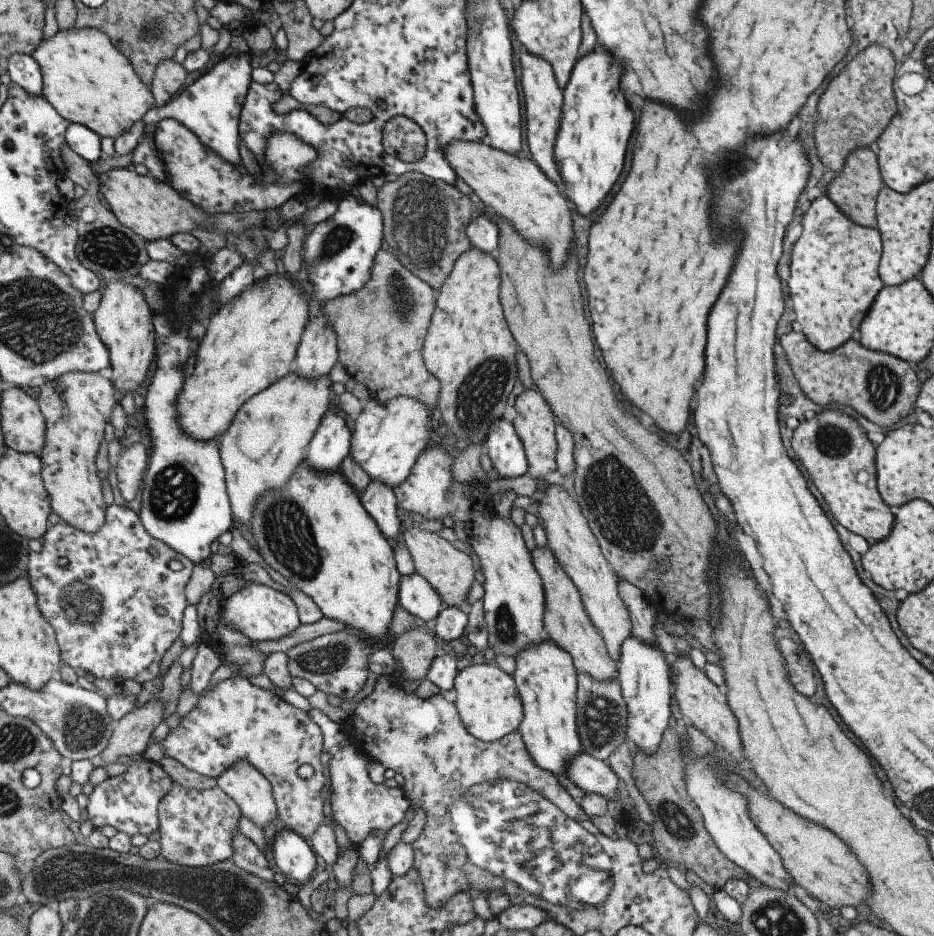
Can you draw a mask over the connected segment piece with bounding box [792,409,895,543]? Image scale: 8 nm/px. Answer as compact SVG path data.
M824 409L816 418L800 422L794 430L792 448L828 510L844 528L871 543L884 540L892 532L895 509L878 492L876 448L855 418L842 411Z

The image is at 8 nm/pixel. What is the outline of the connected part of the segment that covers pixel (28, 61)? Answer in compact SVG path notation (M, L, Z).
M12 54L7 64L12 84L22 86L28 94L43 96L43 78L38 61L30 54Z

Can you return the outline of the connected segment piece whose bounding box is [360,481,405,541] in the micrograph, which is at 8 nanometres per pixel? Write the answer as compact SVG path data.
M371 481L360 500L366 513L378 526L380 533L387 540L396 541L405 519L393 490L381 483Z

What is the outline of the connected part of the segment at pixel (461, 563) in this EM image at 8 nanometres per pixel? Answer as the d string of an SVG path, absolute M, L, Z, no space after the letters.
M405 525L404 529L401 537L406 542L407 550L415 565L415 572L438 592L446 606L460 606L467 609L465 598L474 584L476 574L471 556L458 551L451 542L439 536L438 532L426 532L411 525Z

